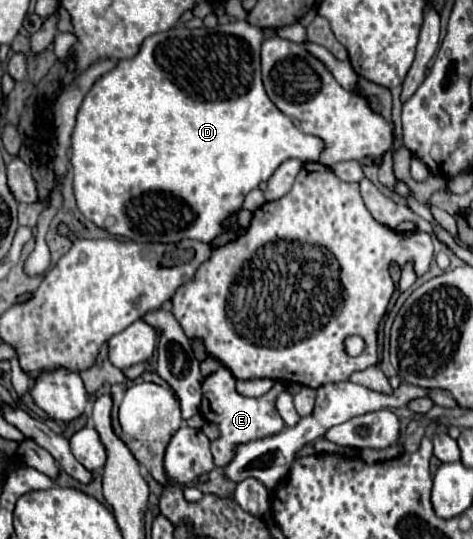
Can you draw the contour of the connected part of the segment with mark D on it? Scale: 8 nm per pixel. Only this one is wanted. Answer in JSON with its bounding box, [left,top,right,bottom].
[70,19,322,243]

